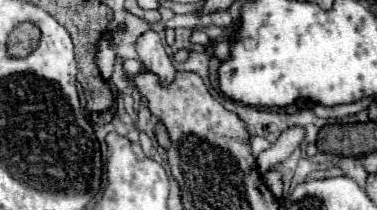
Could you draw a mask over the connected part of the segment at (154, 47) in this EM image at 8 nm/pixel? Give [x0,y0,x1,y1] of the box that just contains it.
[135,30,175,82]

